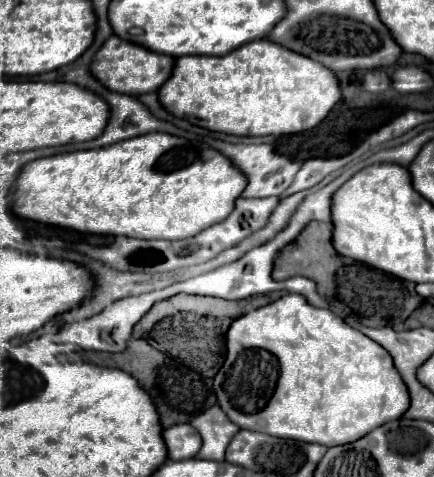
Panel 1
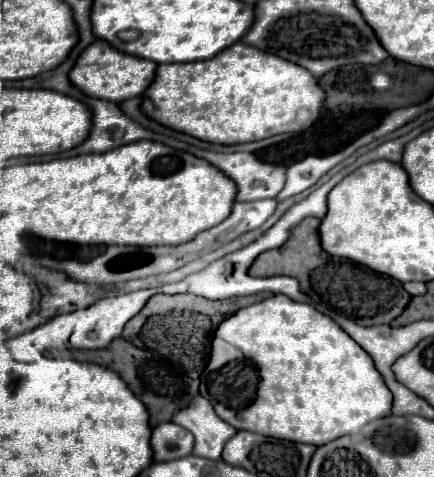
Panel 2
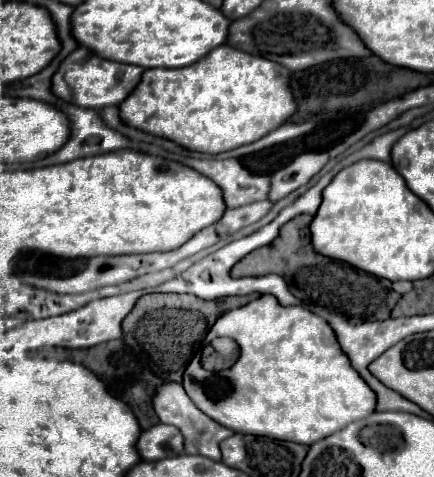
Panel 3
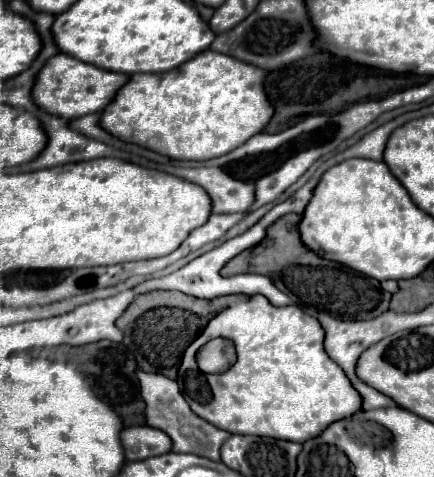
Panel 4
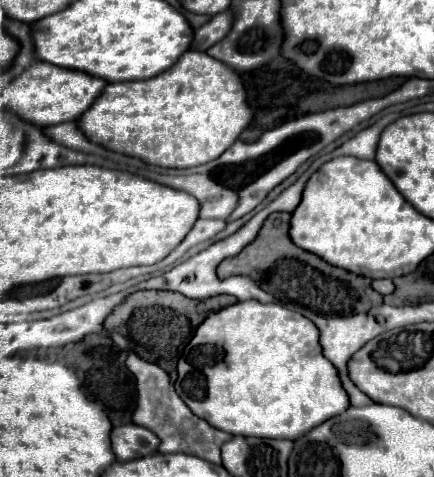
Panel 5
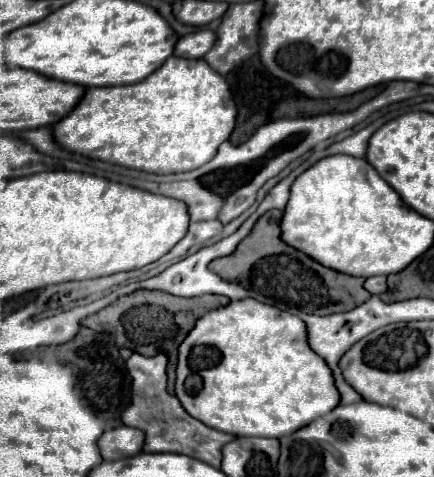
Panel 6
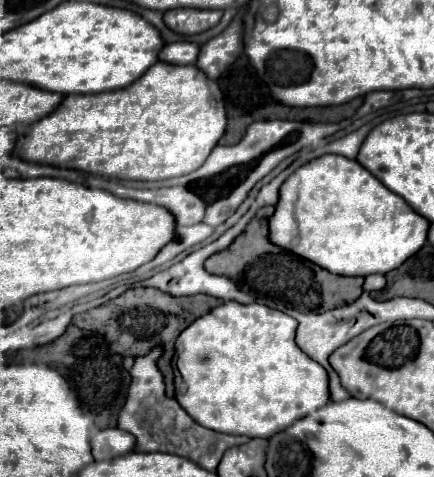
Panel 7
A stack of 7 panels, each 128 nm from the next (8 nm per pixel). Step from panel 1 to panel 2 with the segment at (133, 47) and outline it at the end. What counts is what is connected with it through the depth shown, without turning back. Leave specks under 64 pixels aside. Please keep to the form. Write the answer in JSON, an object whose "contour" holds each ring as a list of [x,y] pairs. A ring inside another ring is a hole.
{"contour":[[[96,40],[76,60],[76,64],[70,72],[70,80],[86,96],[96,96],[102,100],[112,100],[112,102],[124,102],[128,98],[136,98],[136,96],[144,94],[144,90],[156,78],[156,68],[158,68],[158,64],[152,60],[120,52],[106,40]]]}

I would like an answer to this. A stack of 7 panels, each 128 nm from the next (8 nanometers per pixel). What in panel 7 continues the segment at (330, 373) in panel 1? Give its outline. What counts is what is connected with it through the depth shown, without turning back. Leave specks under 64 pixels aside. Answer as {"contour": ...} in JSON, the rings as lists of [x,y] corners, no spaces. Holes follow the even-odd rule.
{"contour":[[[224,302],[220,306],[216,306],[214,310],[210,310],[208,314],[200,316],[198,320],[194,320],[180,336],[176,342],[176,368],[178,368],[178,378],[176,378],[176,400],[180,402],[180,406],[202,426],[224,432],[224,434],[242,434],[248,438],[270,438],[276,432],[282,432],[284,428],[288,428],[290,424],[294,424],[300,416],[306,416],[310,412],[314,412],[316,408],[322,408],[330,402],[330,390],[328,390],[328,374],[324,368],[320,368],[318,362],[314,362],[312,358],[308,358],[306,352],[302,352],[298,348],[298,344],[294,342],[296,336],[296,326],[298,322],[274,308],[268,308],[263,304],[253,302],[252,304],[240,304],[240,302]]]}

